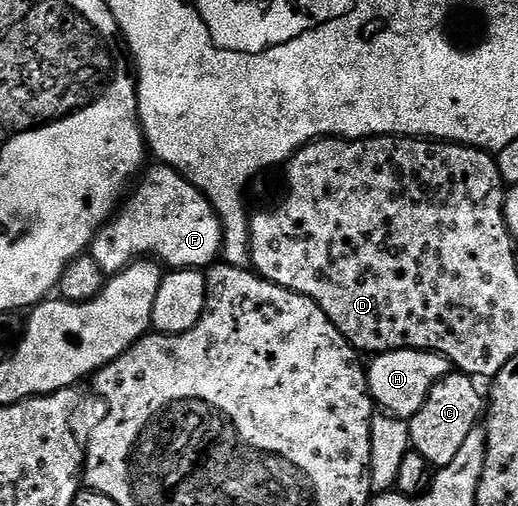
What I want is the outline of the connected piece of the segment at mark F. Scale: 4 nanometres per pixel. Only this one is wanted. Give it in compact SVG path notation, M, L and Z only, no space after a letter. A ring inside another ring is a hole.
M158 162L152 165L152 168L147 166L142 169L134 185L135 193L133 188L114 217L93 238L89 254L93 262L101 266L104 274L124 272L135 261L144 258L154 258L160 265L171 270L206 270L220 259L223 251L223 223L219 221L209 198L205 198L205 194L201 194L201 190L197 190L197 186L190 184L175 168Z

